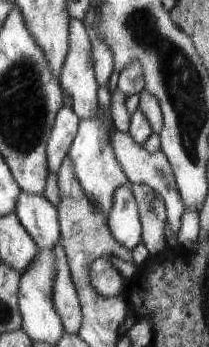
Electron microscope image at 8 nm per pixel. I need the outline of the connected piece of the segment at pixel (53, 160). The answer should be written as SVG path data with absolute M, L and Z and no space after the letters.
M65 104L58 111L48 141L46 158L49 171L58 172L67 157L69 148L75 139L80 119Z

